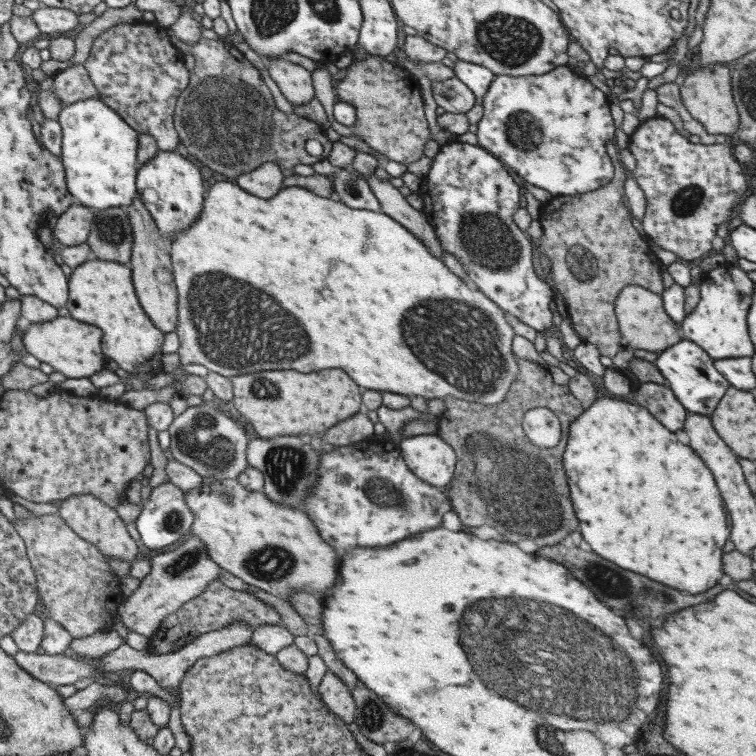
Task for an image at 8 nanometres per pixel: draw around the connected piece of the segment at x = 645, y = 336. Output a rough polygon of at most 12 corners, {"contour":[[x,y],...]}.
{"contour":[[621,288],[614,313],[624,348],[659,353],[683,338],[660,295]]}

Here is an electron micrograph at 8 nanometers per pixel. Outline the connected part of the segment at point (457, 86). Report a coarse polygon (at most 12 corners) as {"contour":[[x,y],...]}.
{"contour":[[455,76],[432,80],[433,100],[445,113],[466,113],[475,95]]}

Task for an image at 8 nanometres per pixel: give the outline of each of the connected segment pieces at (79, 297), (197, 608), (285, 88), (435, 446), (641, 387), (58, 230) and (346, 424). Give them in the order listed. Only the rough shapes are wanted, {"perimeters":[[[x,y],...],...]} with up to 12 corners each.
{"perimeters":[[[91,259],[67,278],[73,320],[121,370],[163,373],[164,332],[131,272]],[[212,580],[167,615],[149,654],[169,654],[204,632],[243,621],[279,624],[246,591]],[[263,58],[292,106],[313,98],[310,72],[286,58]],[[437,434],[397,446],[419,480],[449,484],[457,457]],[[633,383],[628,399],[681,435],[688,412],[664,385]],[[71,203],[50,232],[64,247],[85,243],[92,209]],[[361,406],[322,437],[334,446],[353,445],[373,435],[373,423]]]}

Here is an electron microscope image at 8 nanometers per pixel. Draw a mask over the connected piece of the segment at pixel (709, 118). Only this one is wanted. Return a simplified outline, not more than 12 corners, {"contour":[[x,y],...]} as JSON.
{"contour":[[728,66],[685,72],[678,93],[707,134],[733,134],[739,115]]}

